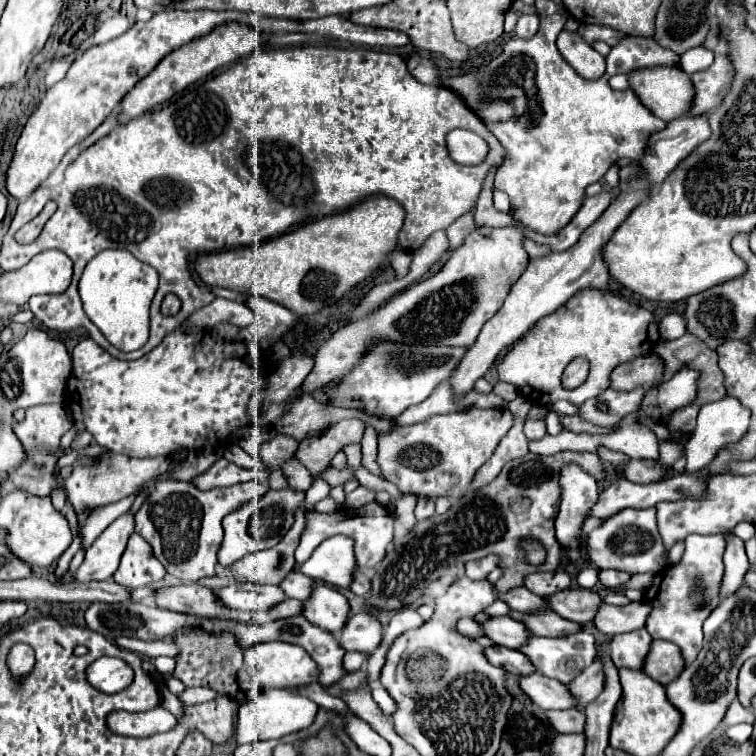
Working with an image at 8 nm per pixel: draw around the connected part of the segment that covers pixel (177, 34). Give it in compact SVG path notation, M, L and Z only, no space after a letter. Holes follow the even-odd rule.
M165 10L153 14L153 18L147 22L135 22L125 34L85 50L71 64L67 76L45 92L45 96L41 98L41 102L37 104L37 108L33 110L33 114L29 116L27 124L21 130L13 160L5 174L5 190L17 200L31 196L57 168L57 164L67 154L67 150L79 144L85 136L89 136L121 102L125 92L129 92L141 78L145 78L169 52L193 42L199 36L209 34L213 28L227 22L249 24L257 32L267 32L267 34L285 34L285 32L321 34L321 36L331 36L361 46L397 48L409 44L409 36L405 32L357 26L343 16L325 16L319 20L285 20L285 18L281 20L281 18L265 18L253 12L213 12L213 10L195 10L195 12ZM123 52L125 52L125 66L121 66Z

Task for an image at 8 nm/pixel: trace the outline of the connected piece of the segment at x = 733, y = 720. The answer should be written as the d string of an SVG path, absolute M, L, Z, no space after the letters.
M733 700L725 718L723 718L723 726L731 726L731 724L741 724L741 722L749 722L753 724L755 722L755 716L751 710L745 710L739 700Z

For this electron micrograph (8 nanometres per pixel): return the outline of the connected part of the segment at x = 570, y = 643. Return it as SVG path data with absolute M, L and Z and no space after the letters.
M589 632L573 638L531 638L521 652L529 656L537 672L569 684L593 660L595 638Z

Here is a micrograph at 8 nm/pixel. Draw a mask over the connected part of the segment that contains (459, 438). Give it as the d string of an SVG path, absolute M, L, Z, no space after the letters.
M469 408L447 416L431 416L417 426L393 426L389 434L379 436L377 462L383 476L405 494L461 498L473 474L491 458L509 426L513 426L513 416L505 408Z

